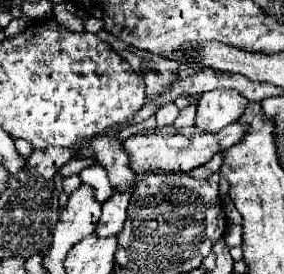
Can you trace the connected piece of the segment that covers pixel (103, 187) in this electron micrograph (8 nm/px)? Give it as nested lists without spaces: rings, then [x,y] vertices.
[[[93,165],[93,167],[87,167],[79,173],[81,177],[81,183],[83,185],[89,185],[93,189],[93,195],[97,195],[99,203],[103,203],[109,195],[111,195],[111,185],[107,181],[107,173],[101,169],[101,165]]]

